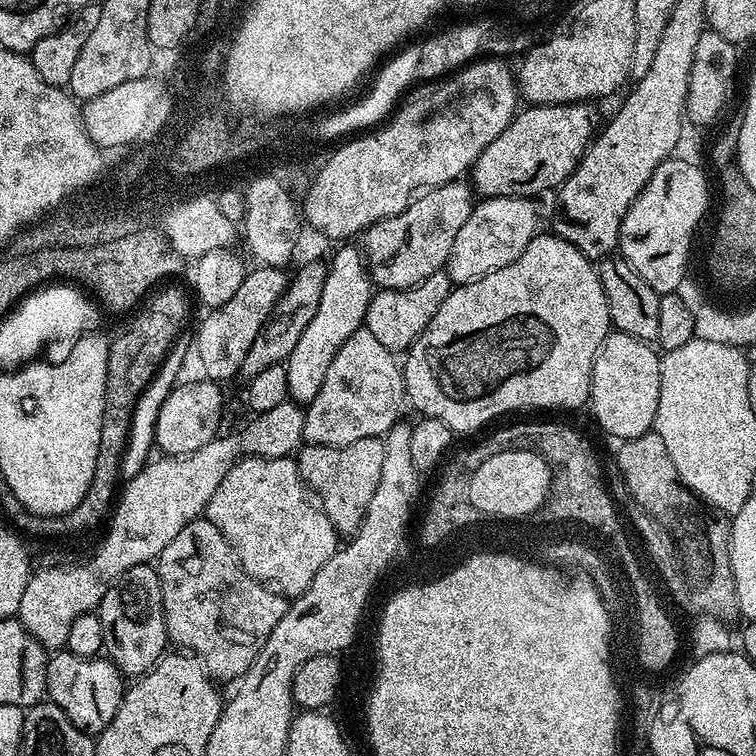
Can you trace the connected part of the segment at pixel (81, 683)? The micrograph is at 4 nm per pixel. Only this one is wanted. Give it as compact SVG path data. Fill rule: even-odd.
M67 650L57 651L55 654L49 655L48 665L46 666L46 696L51 703L58 706L58 710L62 710L62 714L66 714L66 718L70 718L70 722L74 722L74 726L78 726L78 730L89 734L99 734L104 727L114 718L114 714L118 714L118 706L124 697L124 689L126 687L125 677L121 676L120 671L116 669L115 664L107 658L97 658L95 656L76 656Z

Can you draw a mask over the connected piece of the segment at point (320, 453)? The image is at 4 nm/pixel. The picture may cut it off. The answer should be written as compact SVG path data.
M379 436L362 438L341 448L310 444L299 449L295 462L300 468L300 476L308 483L326 518L330 518L341 537L351 537L358 530L366 514L366 506L370 506L370 498L374 498L378 477L382 474L383 453L384 442Z

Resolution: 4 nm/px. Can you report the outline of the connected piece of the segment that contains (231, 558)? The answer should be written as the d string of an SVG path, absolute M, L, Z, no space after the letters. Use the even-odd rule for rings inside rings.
M206 518L182 526L158 557L155 565L162 586L162 606L169 641L177 649L212 659L217 681L235 681L258 658L270 630L282 622L289 601L277 589L255 580L240 565L235 550Z

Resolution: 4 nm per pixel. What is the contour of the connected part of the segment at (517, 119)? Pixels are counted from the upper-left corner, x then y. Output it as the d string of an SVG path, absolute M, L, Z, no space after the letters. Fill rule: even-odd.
M591 103L537 104L517 111L515 117L478 154L470 169L471 187L480 198L489 196L522 196L536 198L539 192L559 189L580 165L584 151L592 143L597 131L596 112Z

